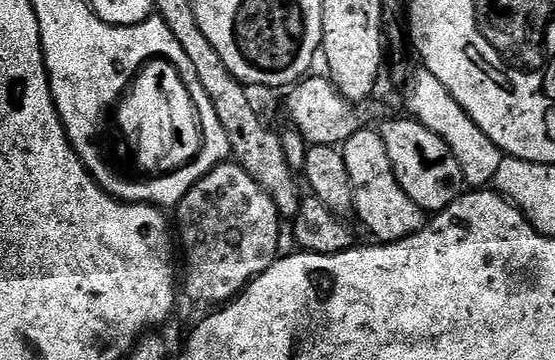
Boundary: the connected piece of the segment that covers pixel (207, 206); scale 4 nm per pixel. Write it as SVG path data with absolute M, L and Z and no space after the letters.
M233 160L219 163L211 169L206 176L202 177L201 180L199 180L179 202L179 205L175 208L175 213L177 213L177 220L175 219L177 232L178 235L179 232L181 234L181 240L179 239L181 252L182 255L183 252L185 254L185 278L183 280L182 277L181 286L182 289L184 286L188 298L199 304L213 304L212 306L215 306L231 301L235 295L242 293L242 290L247 286L248 282L254 279L261 272L267 271L280 255L281 250L279 250L279 244L281 242L281 224L283 224L282 215L279 213L276 205L273 204L273 200L269 194L265 192L265 190Z

